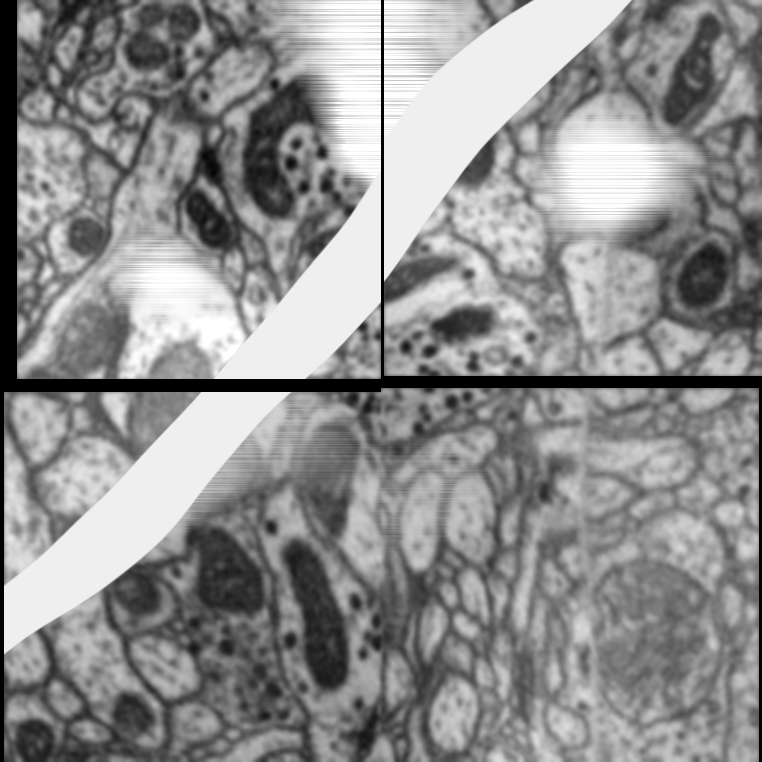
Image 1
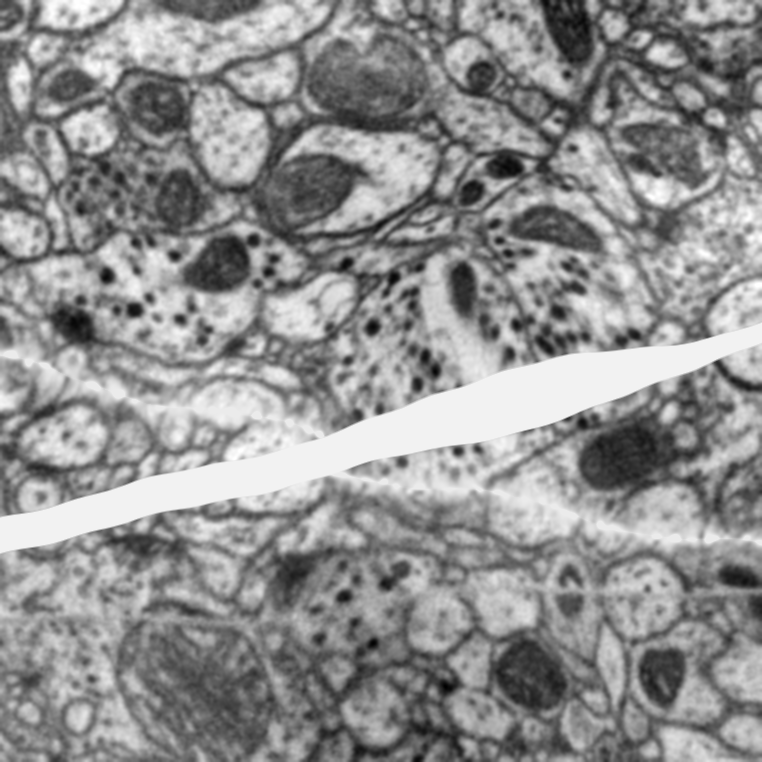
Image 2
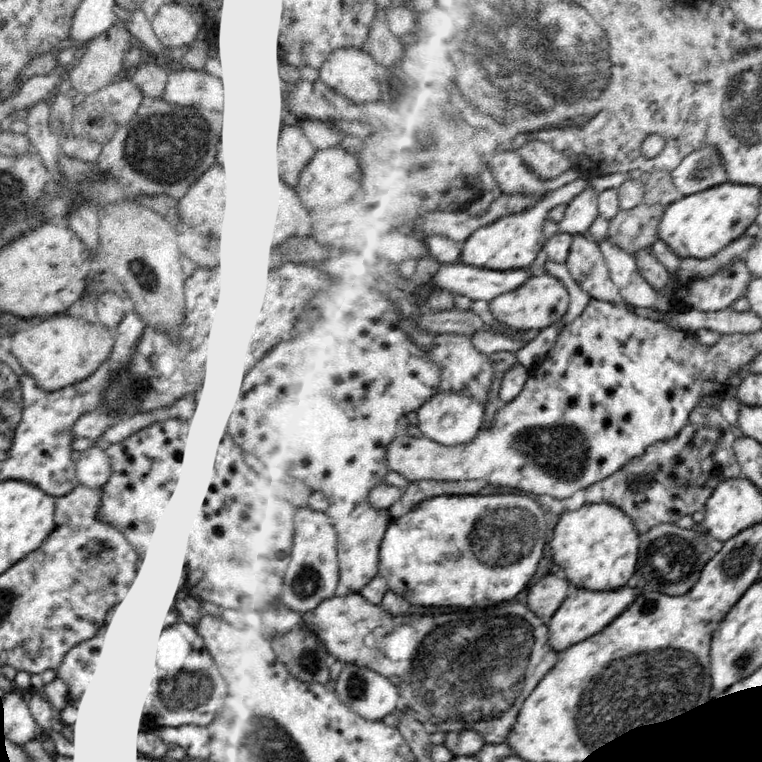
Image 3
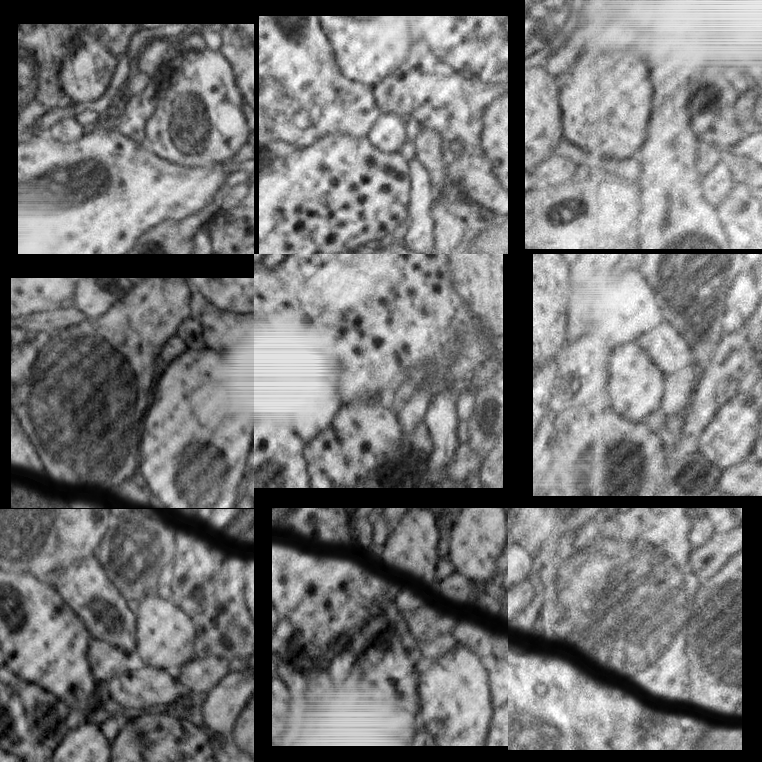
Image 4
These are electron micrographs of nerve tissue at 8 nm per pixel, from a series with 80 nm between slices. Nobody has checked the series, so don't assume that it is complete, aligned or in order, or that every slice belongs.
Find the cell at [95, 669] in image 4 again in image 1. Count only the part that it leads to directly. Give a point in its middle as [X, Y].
[67, 702]

